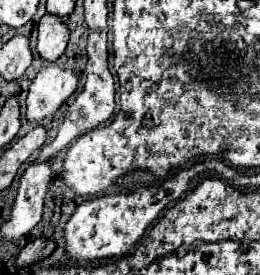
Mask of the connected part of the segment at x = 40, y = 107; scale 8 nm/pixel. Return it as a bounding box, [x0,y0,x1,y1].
[26,64,78,120]

